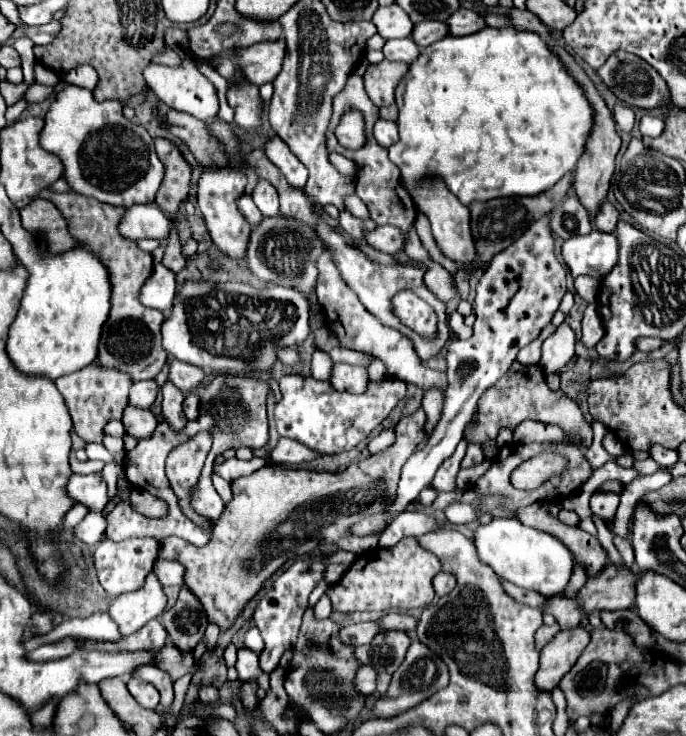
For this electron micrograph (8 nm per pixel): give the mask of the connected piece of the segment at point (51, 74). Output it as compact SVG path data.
M36 64L34 66L34 82L42 84L42 86L56 86L60 82L60 76L54 70L50 70L42 64Z

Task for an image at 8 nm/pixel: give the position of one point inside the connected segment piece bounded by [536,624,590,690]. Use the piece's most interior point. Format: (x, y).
(560, 654)

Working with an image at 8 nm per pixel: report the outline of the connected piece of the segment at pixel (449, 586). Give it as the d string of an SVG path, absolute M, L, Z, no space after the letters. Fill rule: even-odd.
M438 572L436 578L434 578L434 590L436 590L436 596L444 596L448 592L452 592L456 586L456 578L448 572Z

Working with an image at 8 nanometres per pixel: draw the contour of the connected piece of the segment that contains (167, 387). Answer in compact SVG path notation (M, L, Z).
M166 380L166 384L162 386L162 412L164 412L164 418L176 428L176 430L182 430L186 426L186 416L184 416L184 410L182 410L182 402L184 402L184 394L170 382Z

